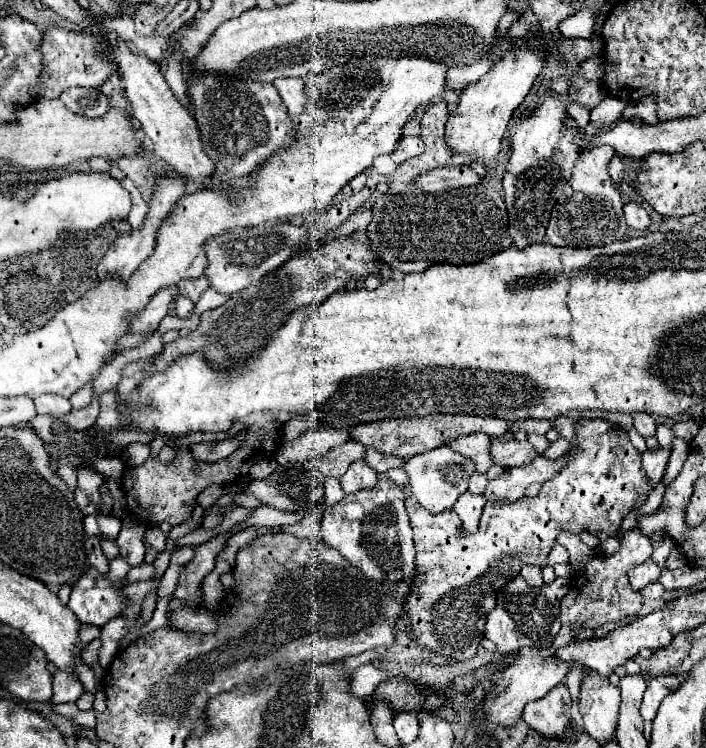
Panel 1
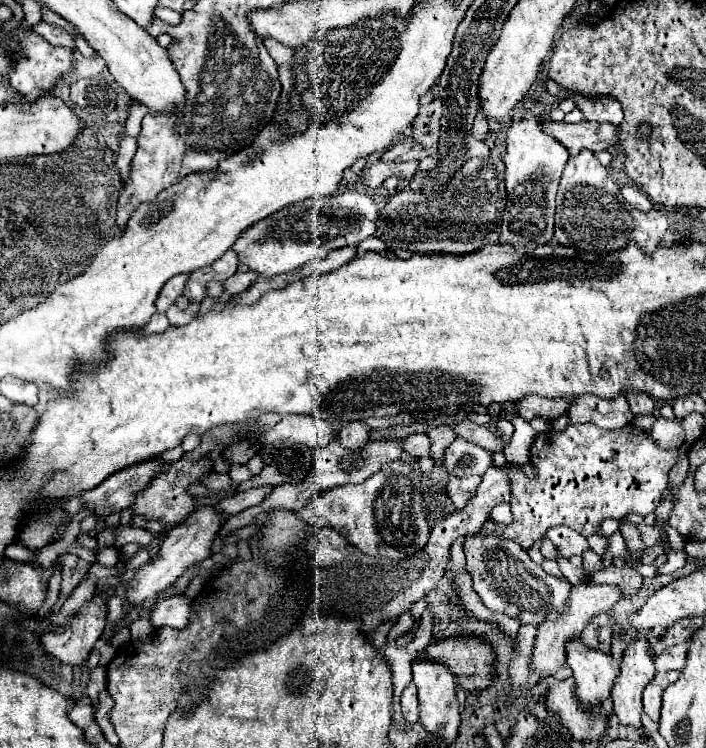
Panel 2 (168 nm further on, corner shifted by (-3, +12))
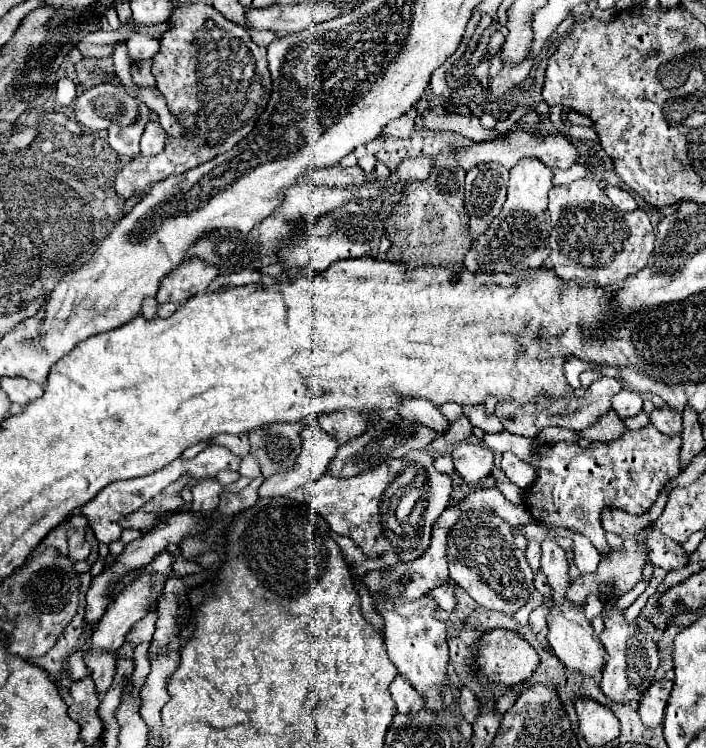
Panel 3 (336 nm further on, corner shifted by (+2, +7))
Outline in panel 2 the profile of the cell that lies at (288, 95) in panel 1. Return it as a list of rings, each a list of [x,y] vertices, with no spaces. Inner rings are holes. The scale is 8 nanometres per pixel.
[[[264,40],[264,46],[268,48],[270,56],[276,60],[278,66],[286,66],[288,62],[292,62],[294,52],[290,48],[286,48],[284,44],[278,44],[276,40]]]

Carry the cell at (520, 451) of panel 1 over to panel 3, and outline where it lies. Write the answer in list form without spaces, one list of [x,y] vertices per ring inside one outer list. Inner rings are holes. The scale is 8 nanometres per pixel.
[[[401,397],[397,413],[407,421],[421,423],[421,425],[427,425],[431,429],[441,429],[441,433],[445,433],[449,429],[447,417],[433,403],[429,403],[425,399]]]

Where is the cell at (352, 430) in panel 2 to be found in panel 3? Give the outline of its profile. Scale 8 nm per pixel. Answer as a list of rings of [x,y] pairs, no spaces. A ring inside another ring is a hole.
[[[343,409],[343,411],[319,415],[317,421],[329,435],[337,437],[339,443],[349,441],[349,437],[357,437],[357,433],[365,433],[367,427],[365,417],[355,409]]]

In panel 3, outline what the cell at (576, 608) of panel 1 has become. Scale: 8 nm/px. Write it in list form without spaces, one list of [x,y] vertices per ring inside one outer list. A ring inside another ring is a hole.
[[[657,529],[649,531],[647,547],[649,549],[649,561],[667,572],[681,569],[689,563],[689,553],[679,543],[665,537]]]

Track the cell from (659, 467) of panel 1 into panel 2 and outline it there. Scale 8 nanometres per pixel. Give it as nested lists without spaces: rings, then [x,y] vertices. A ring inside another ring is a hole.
[[[660,416],[650,430],[650,438],[662,450],[678,450],[684,442],[680,420],[666,420]]]

